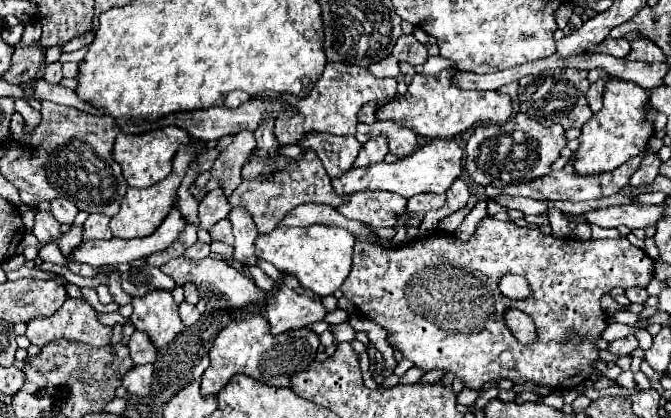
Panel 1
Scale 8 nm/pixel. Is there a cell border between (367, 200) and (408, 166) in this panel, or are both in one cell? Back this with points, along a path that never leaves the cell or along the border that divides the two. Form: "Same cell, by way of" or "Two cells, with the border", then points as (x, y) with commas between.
Two cells, with the border (348, 196), (351, 196), (353, 193), (358, 193), (359, 191), (364, 190), (388, 191), (391, 193), (399, 194), (406, 200)

